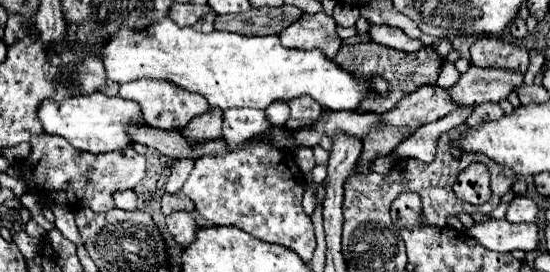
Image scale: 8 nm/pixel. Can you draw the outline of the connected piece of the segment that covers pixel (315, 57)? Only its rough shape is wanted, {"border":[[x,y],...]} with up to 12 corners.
{"border":[[170,18],[104,46],[108,78],[162,78],[220,108],[386,96],[320,50]]}

